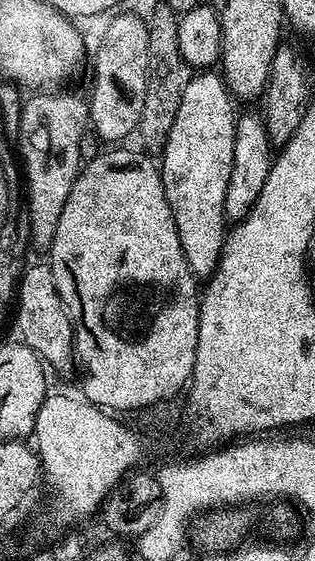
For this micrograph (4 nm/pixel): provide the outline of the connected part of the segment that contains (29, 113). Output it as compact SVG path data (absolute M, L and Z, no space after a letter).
M43 89L31 100L22 104L20 123L17 132L17 151L21 156L21 171L25 176L25 195L27 191L27 215L31 218L31 239L43 249L50 248L53 237L57 233L57 221L61 221L61 209L65 209L65 201L69 201L69 189L73 189L73 181L81 170L81 137L89 131L89 103L86 98L74 95L63 89Z

